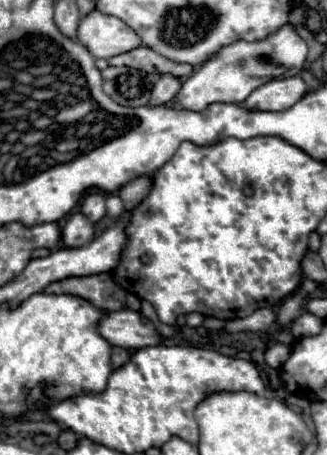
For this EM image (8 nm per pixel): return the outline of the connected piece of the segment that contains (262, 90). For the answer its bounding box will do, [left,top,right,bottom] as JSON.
[242,77,306,111]

